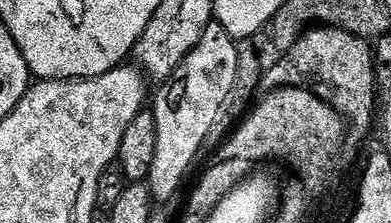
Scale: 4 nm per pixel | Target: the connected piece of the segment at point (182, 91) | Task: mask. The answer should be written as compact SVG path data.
M216 23L203 31L203 39L179 63L179 67L160 86L157 102L152 102L155 127L159 131L159 143L155 147L155 163L147 182L154 202L169 203L181 189L185 172L193 165L197 152L209 140L211 127L221 118L221 110L235 87L237 74L237 41Z

